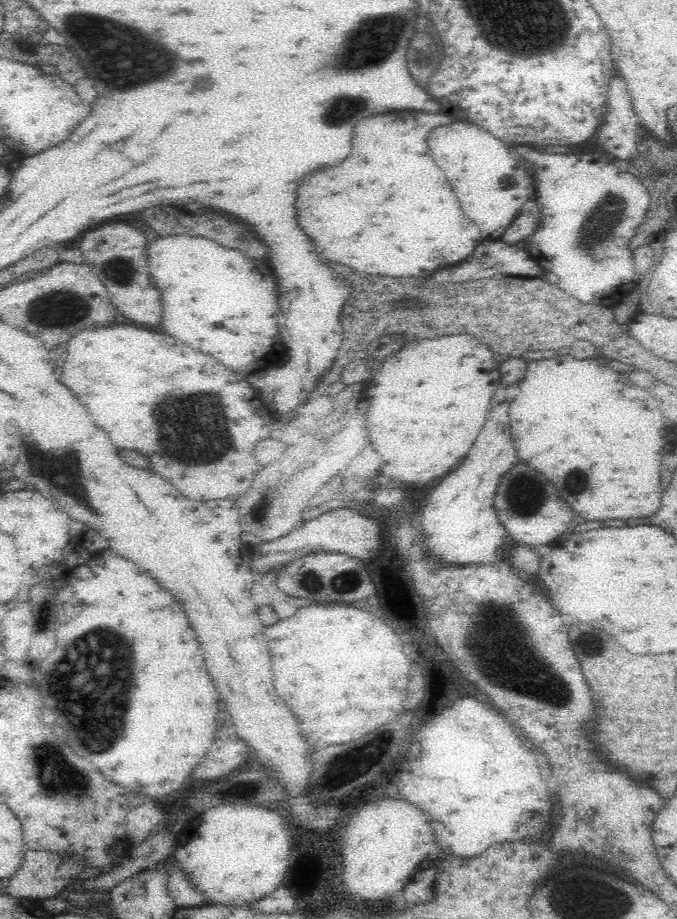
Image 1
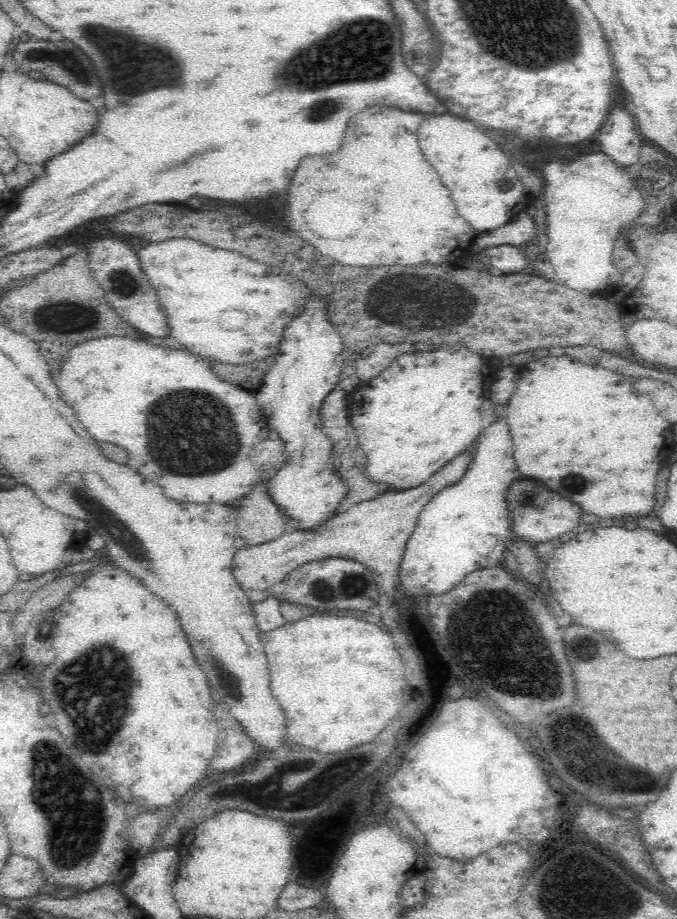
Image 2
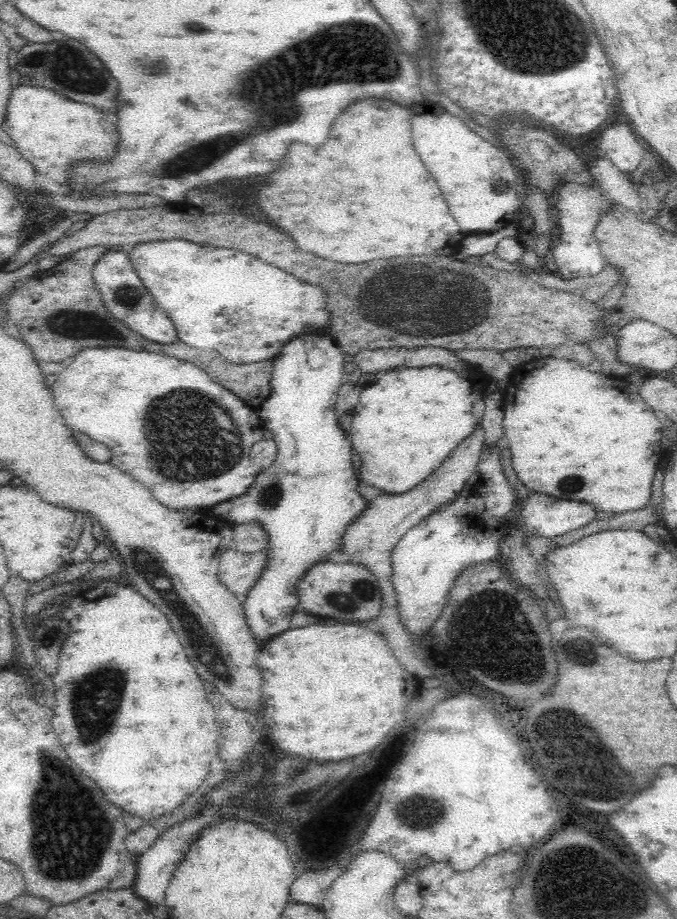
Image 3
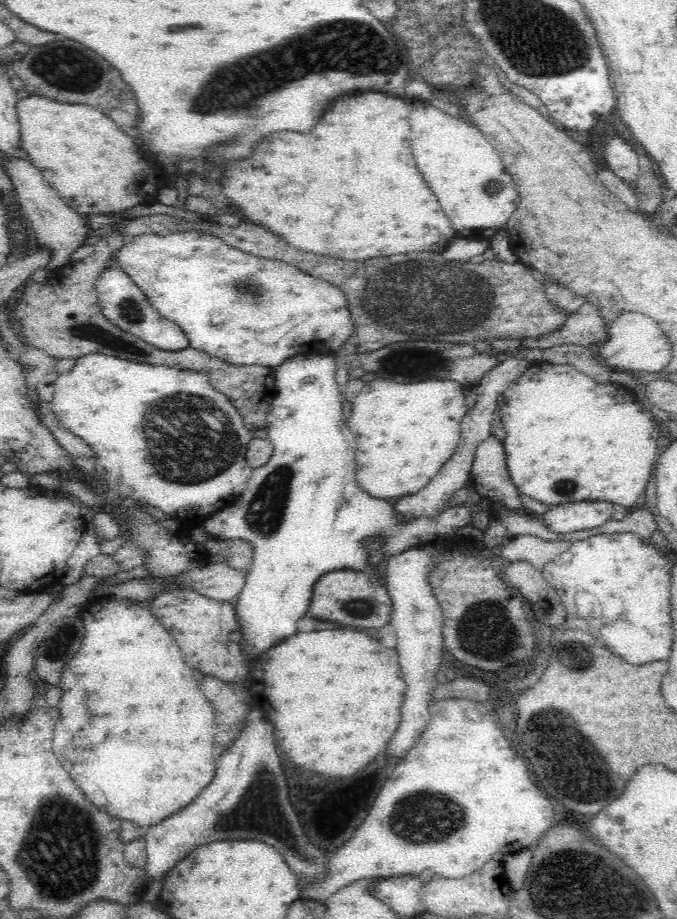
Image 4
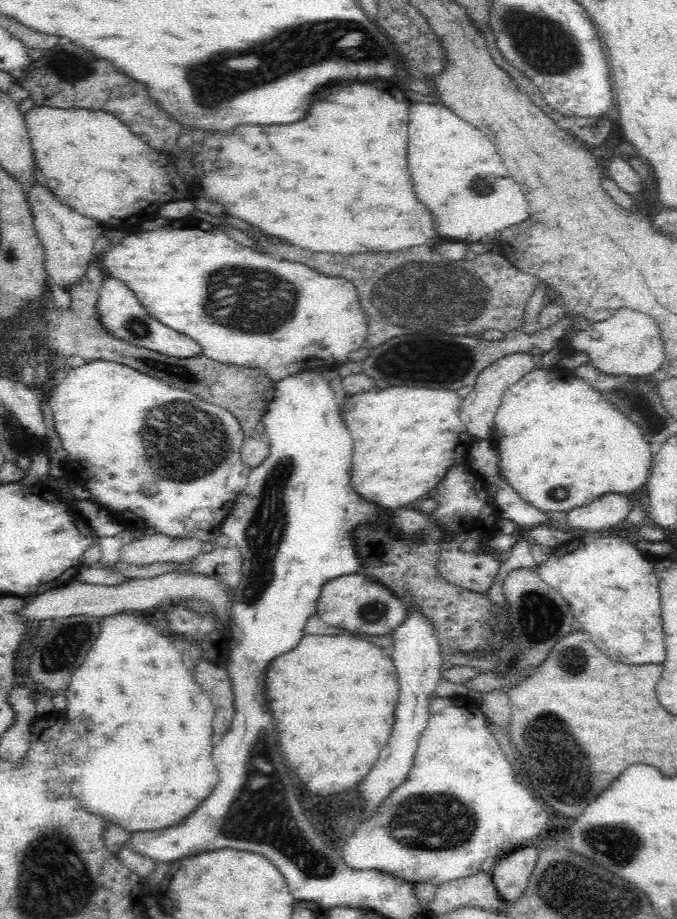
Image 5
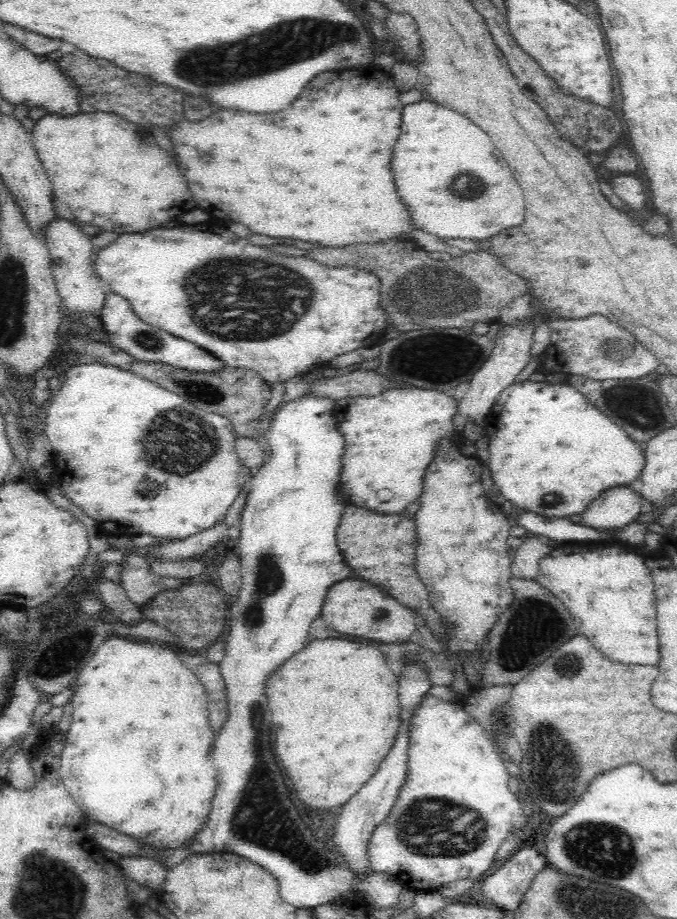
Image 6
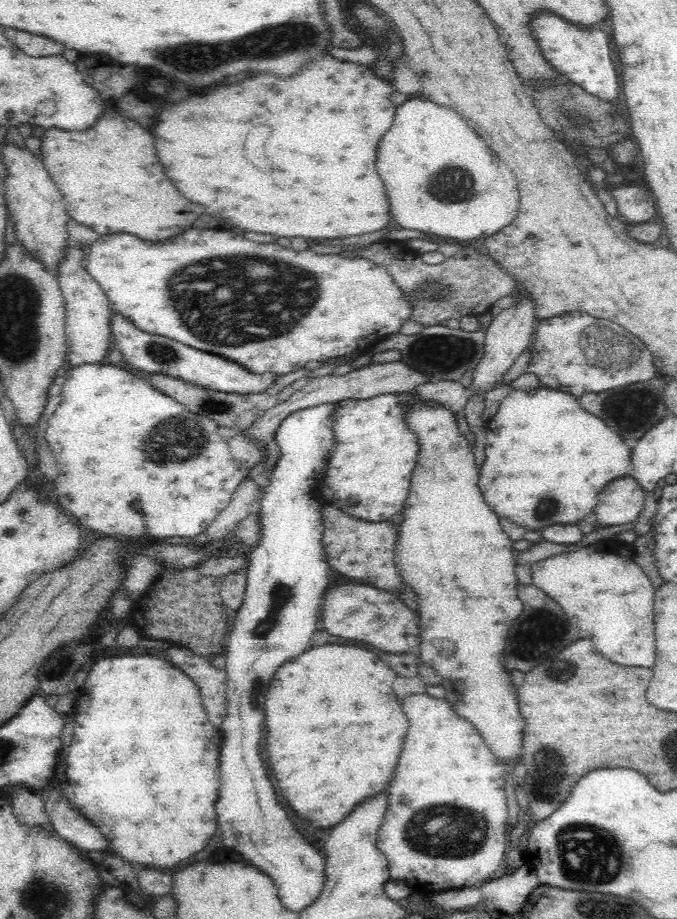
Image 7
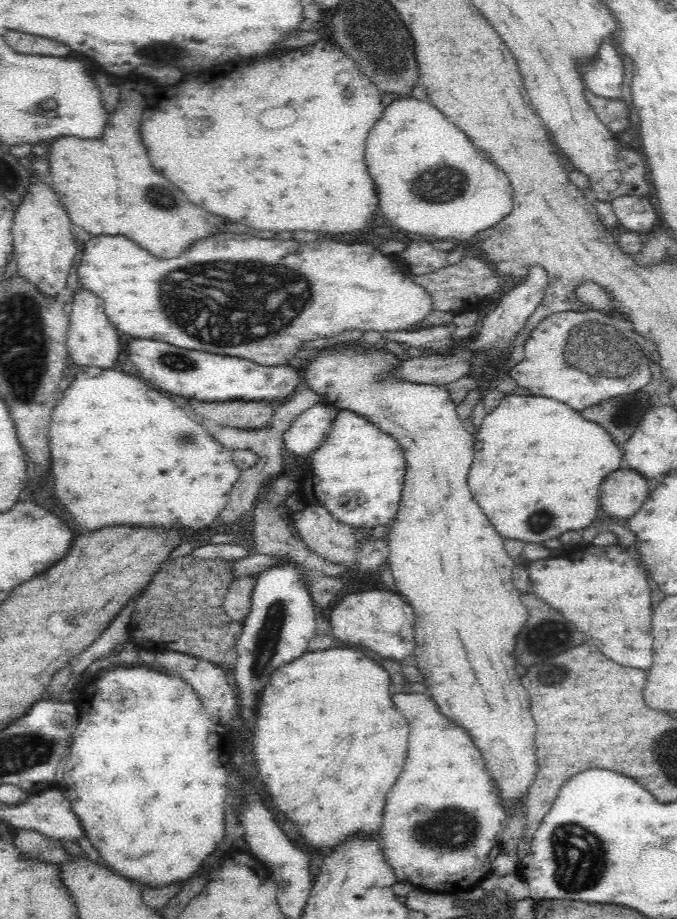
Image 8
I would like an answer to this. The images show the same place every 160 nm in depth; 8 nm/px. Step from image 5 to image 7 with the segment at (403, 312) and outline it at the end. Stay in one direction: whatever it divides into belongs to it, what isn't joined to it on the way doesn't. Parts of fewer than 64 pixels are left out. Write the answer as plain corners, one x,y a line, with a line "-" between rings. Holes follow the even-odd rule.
376,242
364,250
358,252
342,252
340,256
360,256
366,258
378,266
386,267
392,280
398,285
402,291
402,297
406,299
406,303
410,305
410,318
412,322
420,322
422,326
444,325
445,321
454,318
460,320
467,316
478,316
482,313
488,312
489,308
495,301
511,295
516,290
517,281
509,275
507,271
502,269
490,257
485,257
478,254
472,248
462,248
458,250
454,256
446,257
440,264
426,264
422,261
421,254
408,250
408,246
404,244
392,244
392,242

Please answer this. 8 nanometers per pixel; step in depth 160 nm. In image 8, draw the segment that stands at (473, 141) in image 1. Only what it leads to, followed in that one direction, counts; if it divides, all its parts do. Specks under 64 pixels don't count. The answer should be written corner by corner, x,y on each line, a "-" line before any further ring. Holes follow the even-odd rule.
400,98
392,102
384,118
370,130
366,140
366,166
378,188
380,208
388,220
398,228
412,234
448,234
448,236
424,236
424,240
434,242
440,238
470,240
479,232
496,227
512,210
512,186
508,176
492,168
486,154
482,154
470,138
452,124
438,108
424,104
416,98

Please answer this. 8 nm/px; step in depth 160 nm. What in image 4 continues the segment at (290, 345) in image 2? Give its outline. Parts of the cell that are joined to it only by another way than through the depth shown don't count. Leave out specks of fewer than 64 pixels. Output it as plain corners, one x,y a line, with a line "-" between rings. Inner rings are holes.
334,353
296,354
274,367
276,392
264,426
268,430
267,439
273,444
273,455
265,465
253,470
248,486
230,506
208,514
202,524
205,532
217,540
243,538
254,547
244,586
233,603
243,634
241,647
246,652
248,667
255,673
254,661
260,654
297,633
296,624
305,616
312,586
318,576
332,570
367,569
368,551
360,544
362,538
383,538
383,552
389,558
415,545
457,538
456,530
460,526
470,525
477,513
489,510
492,505
488,498
481,497
470,506
456,504
448,507
437,519
418,517
406,523
396,515
391,501
376,499
362,490
354,480
356,440
342,415
341,388
336,383
336,370

